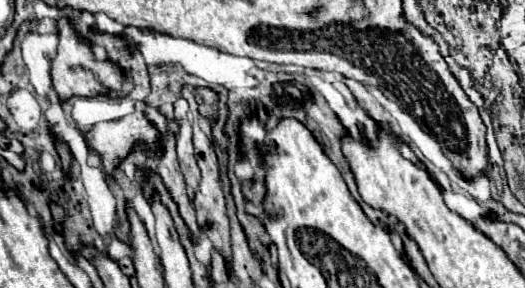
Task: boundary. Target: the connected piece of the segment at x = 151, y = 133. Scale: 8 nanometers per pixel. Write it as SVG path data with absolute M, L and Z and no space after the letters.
M133 112L117 122L101 122L101 124L95 124L87 134L85 134L85 142L89 144L91 150L95 150L101 160L103 160L103 172L105 174L113 174L121 162L133 152L133 148L137 144L141 144L143 148L147 150L153 150L153 152L161 152L163 150L163 142L159 138L159 132L157 132L157 126L145 116L145 112Z

